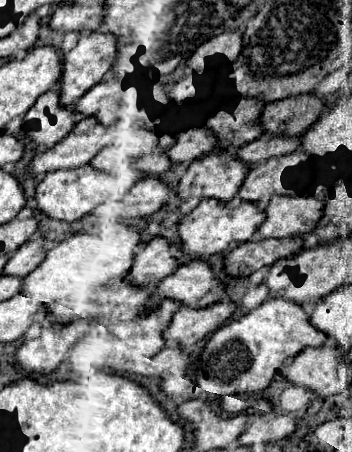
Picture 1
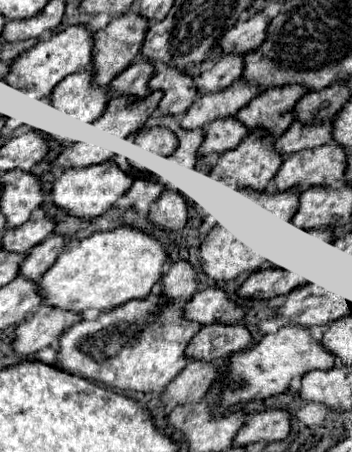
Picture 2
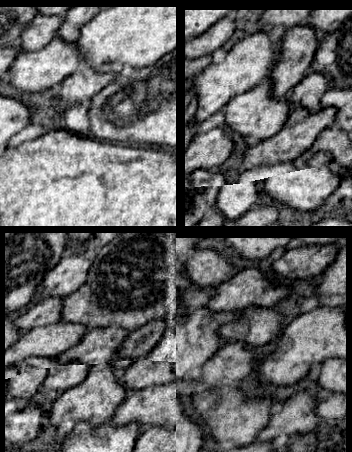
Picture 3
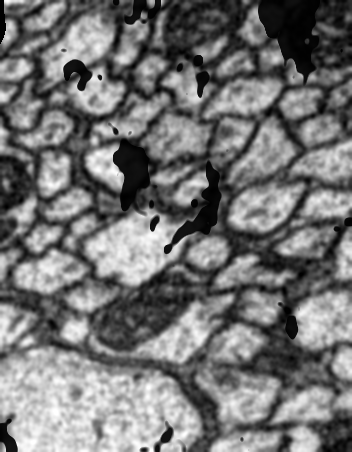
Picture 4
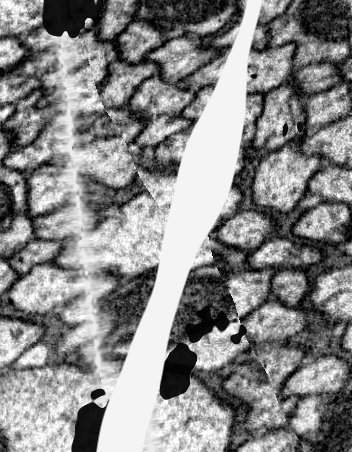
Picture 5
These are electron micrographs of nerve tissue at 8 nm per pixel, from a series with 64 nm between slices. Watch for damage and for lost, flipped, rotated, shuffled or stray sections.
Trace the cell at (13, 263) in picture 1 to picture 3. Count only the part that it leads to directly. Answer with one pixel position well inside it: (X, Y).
(72, 26)

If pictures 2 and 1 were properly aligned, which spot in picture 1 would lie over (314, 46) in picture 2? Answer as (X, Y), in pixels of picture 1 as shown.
(296, 46)

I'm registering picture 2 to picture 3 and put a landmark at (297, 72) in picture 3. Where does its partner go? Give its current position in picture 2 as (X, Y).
(133, 52)

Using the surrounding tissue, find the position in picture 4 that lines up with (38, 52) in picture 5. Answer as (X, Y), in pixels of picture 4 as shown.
(44, 29)

